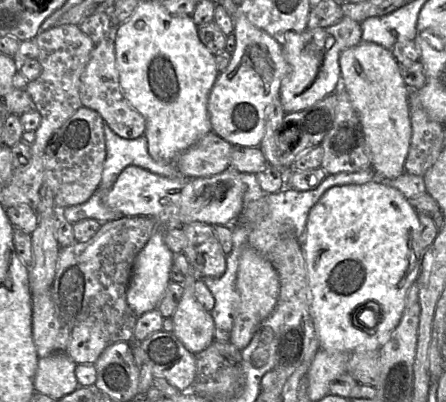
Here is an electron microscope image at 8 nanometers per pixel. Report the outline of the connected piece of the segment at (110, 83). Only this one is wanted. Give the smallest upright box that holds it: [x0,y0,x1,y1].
[79,32,146,139]

